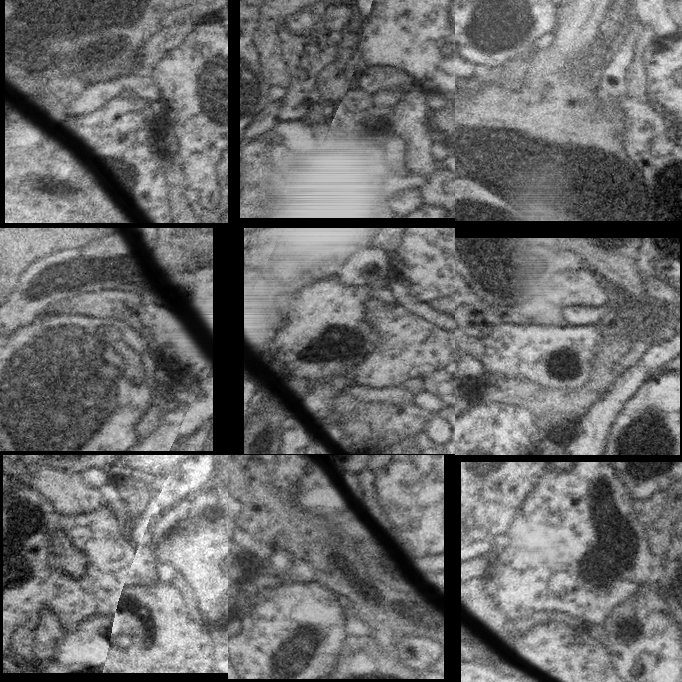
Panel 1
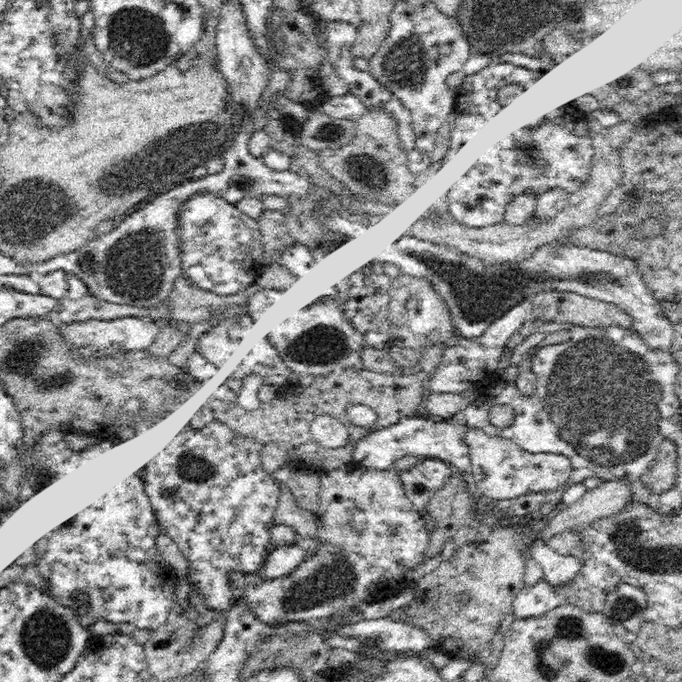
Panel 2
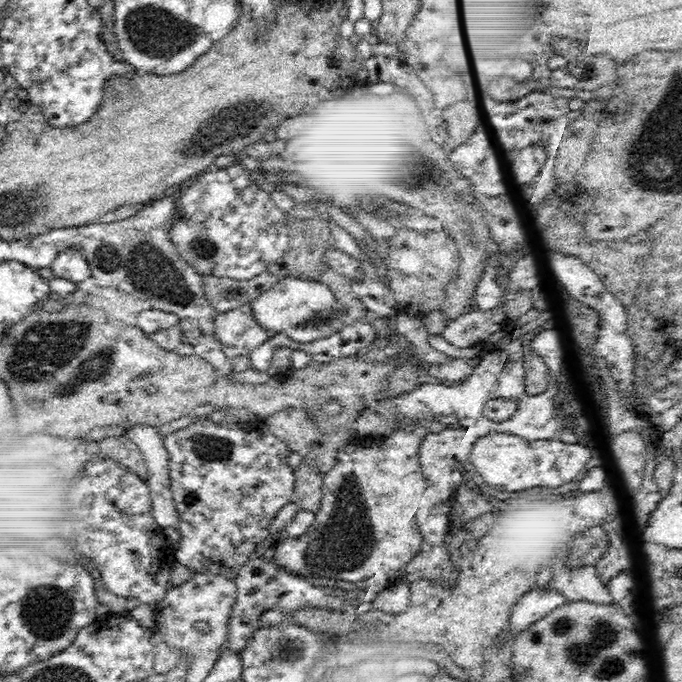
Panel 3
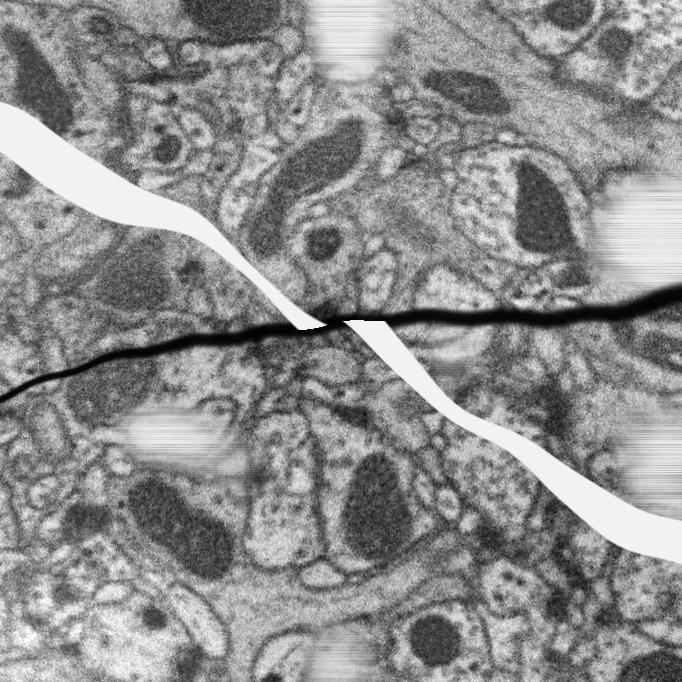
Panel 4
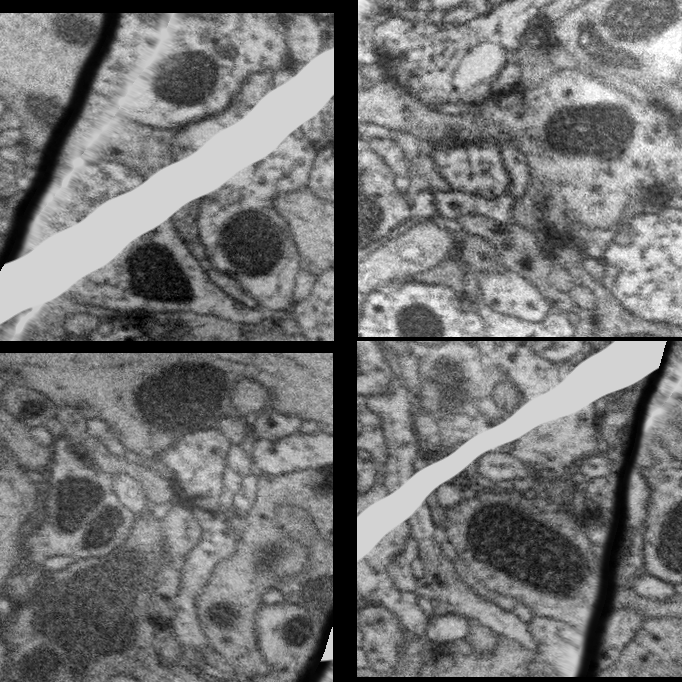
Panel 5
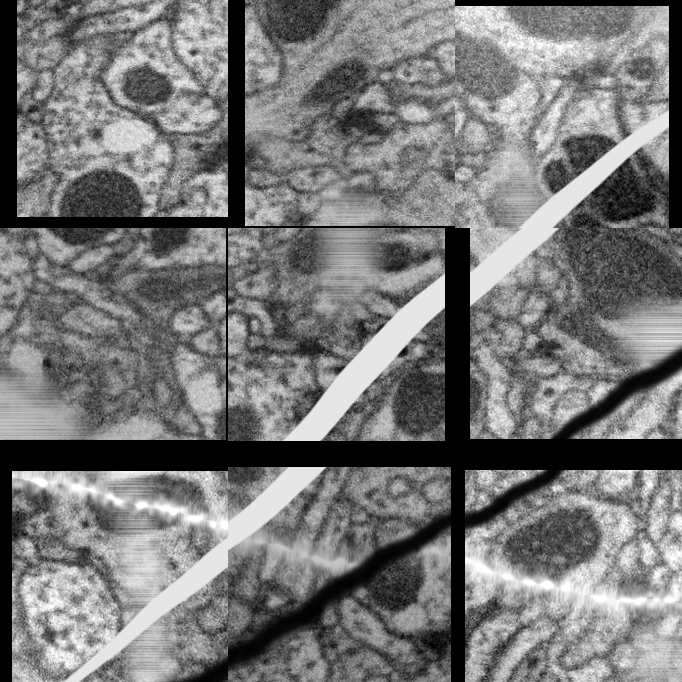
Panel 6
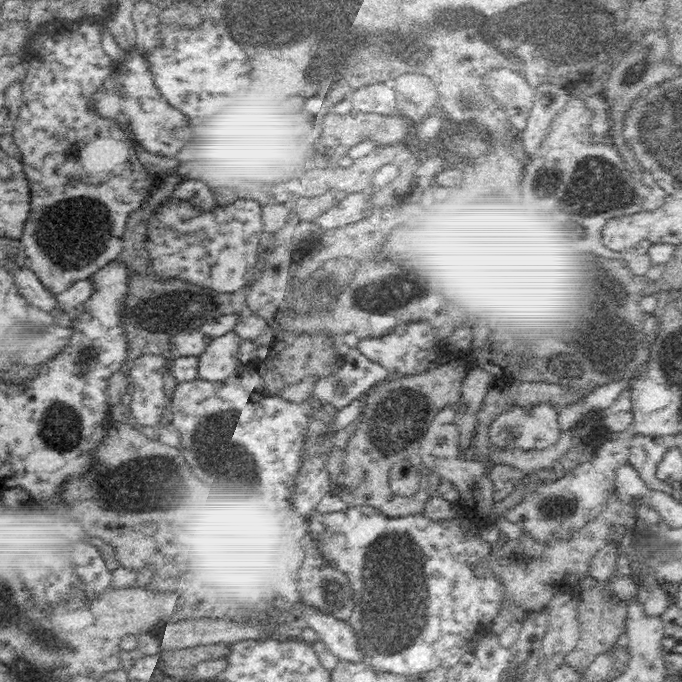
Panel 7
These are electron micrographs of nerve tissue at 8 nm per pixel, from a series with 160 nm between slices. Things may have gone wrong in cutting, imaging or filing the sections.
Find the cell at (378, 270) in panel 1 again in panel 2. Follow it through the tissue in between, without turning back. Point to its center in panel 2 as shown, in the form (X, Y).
(298, 260)

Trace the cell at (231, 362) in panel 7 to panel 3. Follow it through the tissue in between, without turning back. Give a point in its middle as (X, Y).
(303, 310)

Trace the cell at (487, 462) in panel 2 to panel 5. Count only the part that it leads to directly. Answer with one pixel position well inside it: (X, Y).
(497, 467)

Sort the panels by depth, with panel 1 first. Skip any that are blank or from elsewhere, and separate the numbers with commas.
1, 2, 3, 4, 5, 6, 7

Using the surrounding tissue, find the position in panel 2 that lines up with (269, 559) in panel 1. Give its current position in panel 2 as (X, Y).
(408, 593)

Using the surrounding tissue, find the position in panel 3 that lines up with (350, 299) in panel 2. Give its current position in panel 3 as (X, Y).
(356, 268)

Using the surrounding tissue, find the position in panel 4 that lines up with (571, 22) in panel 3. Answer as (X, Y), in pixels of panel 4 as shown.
(134, 1)

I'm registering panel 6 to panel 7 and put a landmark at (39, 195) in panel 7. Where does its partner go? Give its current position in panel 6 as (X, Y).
(69, 169)

